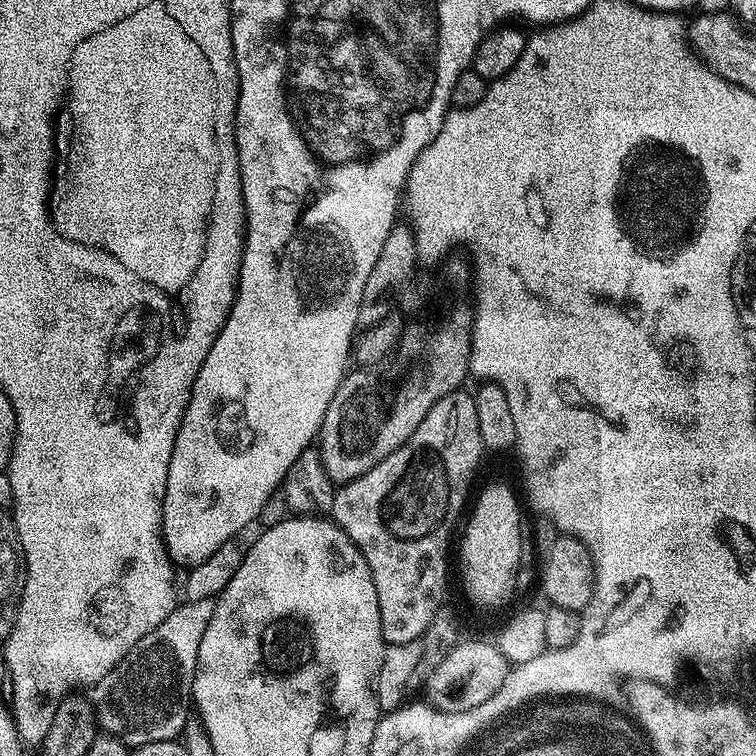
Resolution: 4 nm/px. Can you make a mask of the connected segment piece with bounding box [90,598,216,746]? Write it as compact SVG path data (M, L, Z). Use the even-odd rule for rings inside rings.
M212 598L177 603L166 622L154 626L154 630L91 689L97 725L107 735L117 736L129 746L139 746L175 740L183 733L193 703L192 679L196 677L198 646L202 646L202 634L206 634L206 626L210 626L215 605Z

